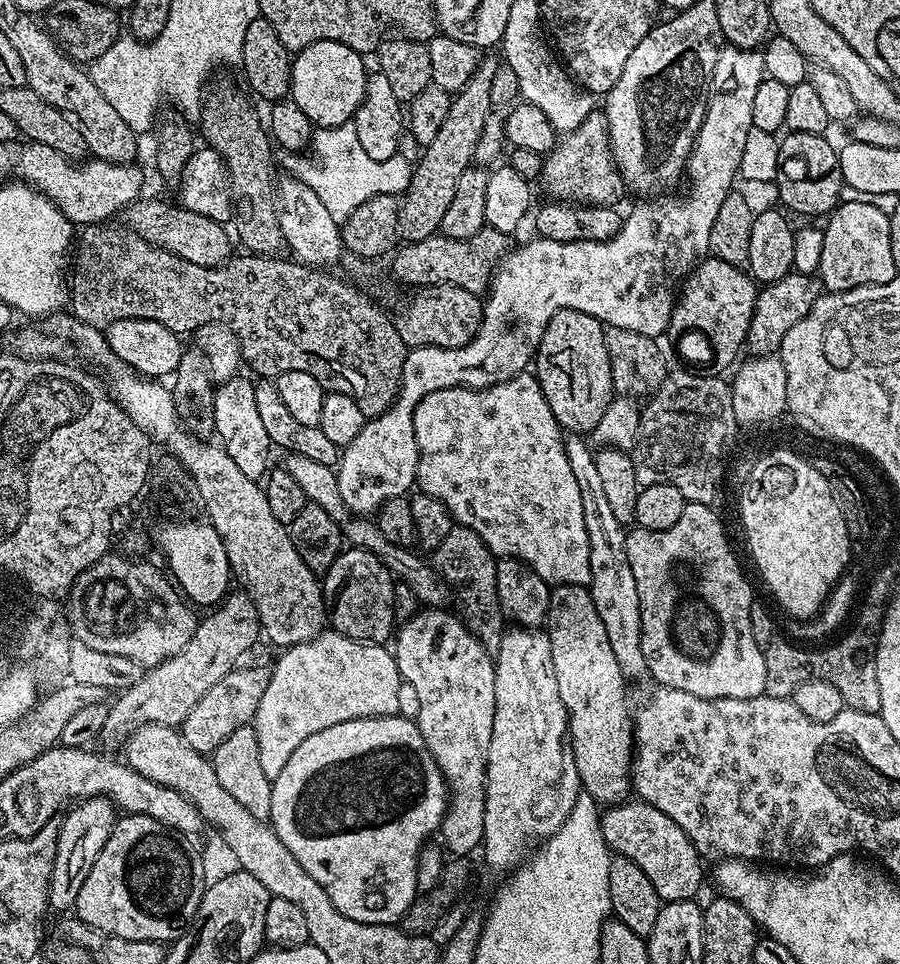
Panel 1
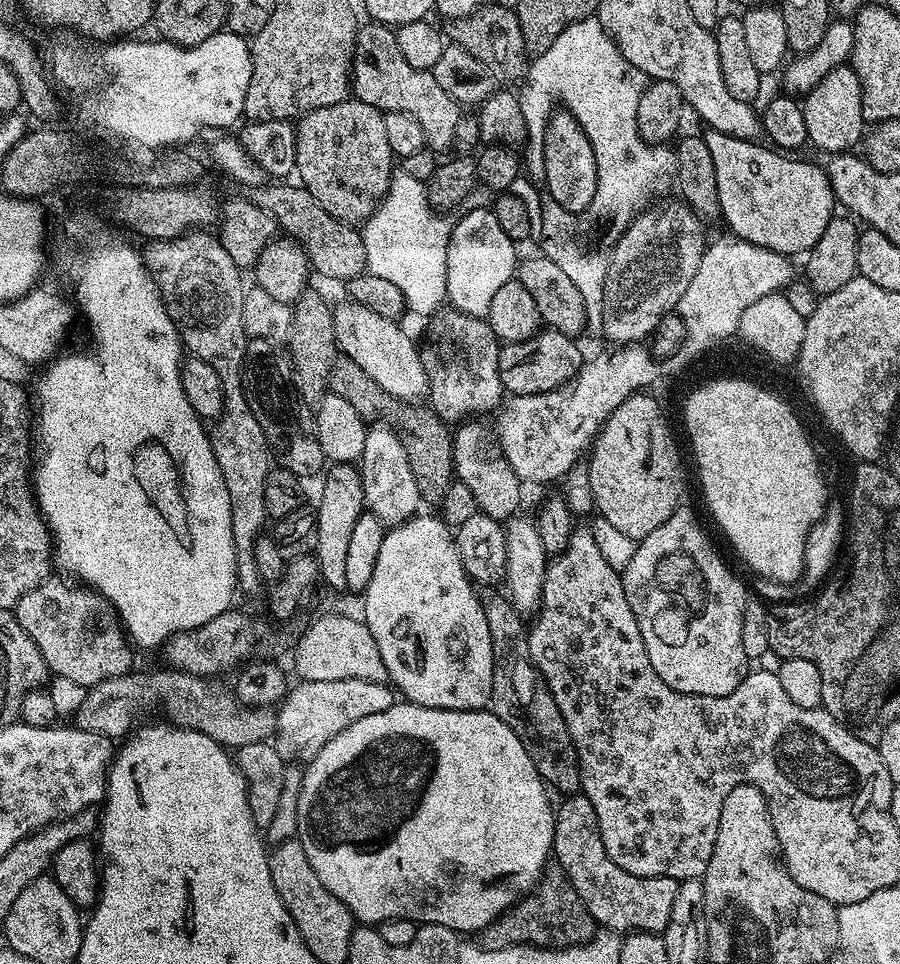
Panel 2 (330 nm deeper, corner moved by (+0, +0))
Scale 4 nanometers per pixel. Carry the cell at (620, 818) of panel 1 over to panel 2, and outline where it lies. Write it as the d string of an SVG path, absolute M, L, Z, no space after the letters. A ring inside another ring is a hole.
M568 794L564 801L555 809L556 821L554 822L554 842L552 850L555 863L562 866L566 878L578 890L578 898L586 902L586 910L596 919L601 929L611 930L616 934L630 932L663 933L664 927L670 922L670 910L674 910L674 898L678 894L680 881L665 876L635 876L622 866L618 866L606 854L606 846L602 846L602 834L598 830L598 818L594 814L594 806L590 806L590 798L583 794Z

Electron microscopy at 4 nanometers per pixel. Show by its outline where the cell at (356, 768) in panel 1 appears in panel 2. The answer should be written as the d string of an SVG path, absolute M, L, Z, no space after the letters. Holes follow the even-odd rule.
M411 702L394 703L390 710L358 718L358 722L346 726L342 734L334 734L313 760L307 761L303 774L302 794L298 794L296 836L302 850L306 850L306 858L310 858L310 866L314 866L314 874L318 874L318 882L322 882L322 886L326 886L338 902L345 904L364 926L406 919L415 921L417 925L446 926L457 934L478 934L535 889L553 855L556 813L554 804L548 801L549 785L538 774L534 762L530 762L530 754L526 754L526 746L522 746L518 734L514 734L514 730L510 730L510 726L506 726L506 722L491 710L442 710Z

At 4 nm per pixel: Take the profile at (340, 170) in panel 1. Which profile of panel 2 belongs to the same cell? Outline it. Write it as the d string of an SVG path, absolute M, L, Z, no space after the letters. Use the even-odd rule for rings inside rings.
M402 170L393 175L384 197L388 204L381 201L372 216L362 224L367 271L396 286L404 295L404 306L409 313L431 317L445 303L448 295L446 250L453 221L430 207L425 181L410 178L410 174Z

